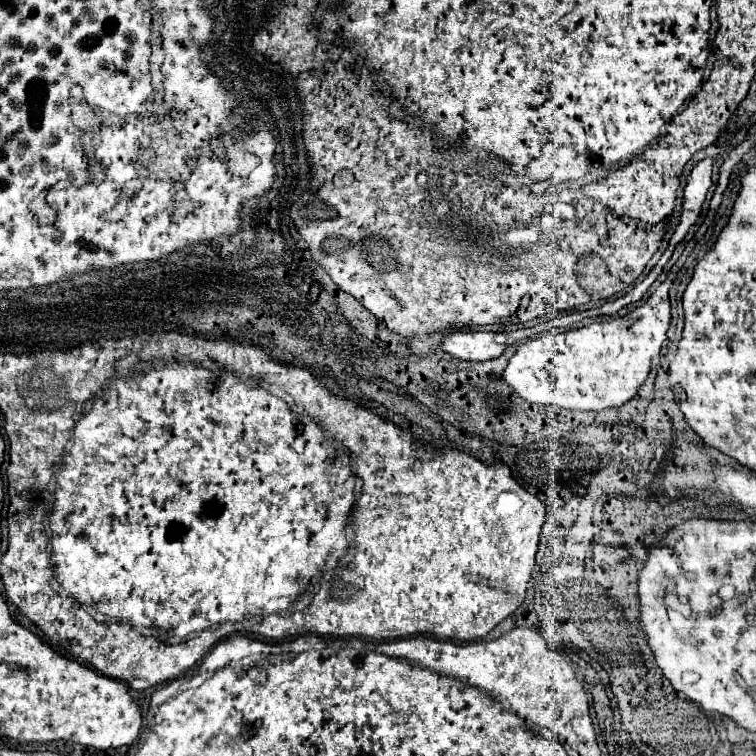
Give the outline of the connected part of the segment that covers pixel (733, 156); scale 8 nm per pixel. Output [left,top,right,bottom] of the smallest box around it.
[504,145,746,411]

